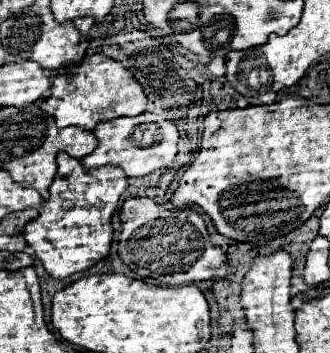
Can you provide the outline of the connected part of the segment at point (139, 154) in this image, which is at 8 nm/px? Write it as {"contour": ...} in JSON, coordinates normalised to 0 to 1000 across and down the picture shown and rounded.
{"contour":[[[352,331],[315,343],[285,365],[285,382],[297,388],[297,416],[273,439],[242,450],[248,473],[279,479],[309,467],[358,467],[376,479],[388,501],[430,501],[455,496],[473,479],[509,473],[539,433],[539,399],[545,399],[545,377],[527,343],[430,348],[424,331]]]}

